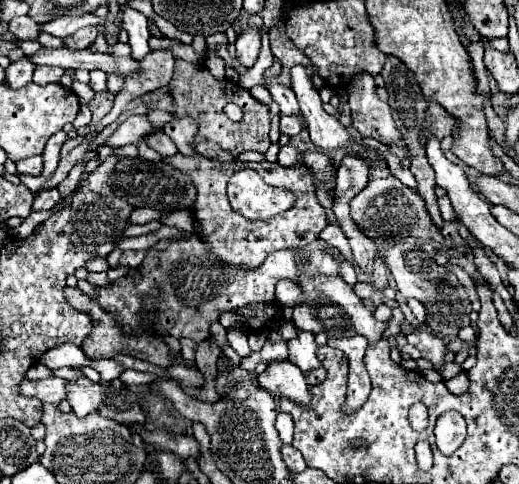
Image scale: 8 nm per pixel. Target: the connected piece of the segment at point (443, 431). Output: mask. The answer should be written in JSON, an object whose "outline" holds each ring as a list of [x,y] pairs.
{"outline":[[[443,414],[436,422],[436,445],[445,456],[450,456],[459,448],[466,434],[467,426],[461,414]]]}

